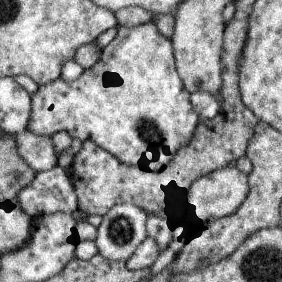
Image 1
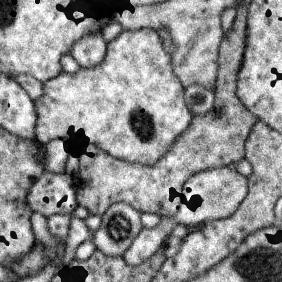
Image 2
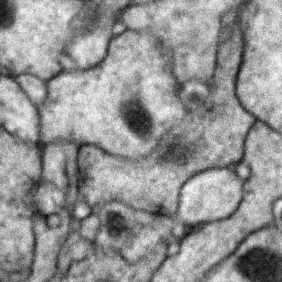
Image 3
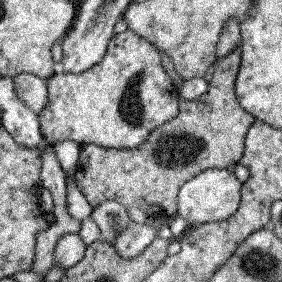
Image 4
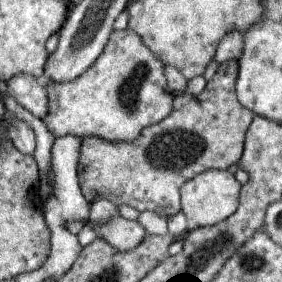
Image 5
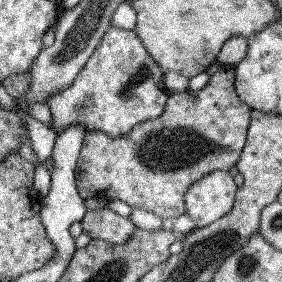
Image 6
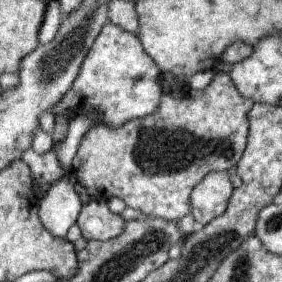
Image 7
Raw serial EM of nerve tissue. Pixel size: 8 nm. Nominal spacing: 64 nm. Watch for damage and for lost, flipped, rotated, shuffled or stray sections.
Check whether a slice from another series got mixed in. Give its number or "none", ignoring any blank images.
none

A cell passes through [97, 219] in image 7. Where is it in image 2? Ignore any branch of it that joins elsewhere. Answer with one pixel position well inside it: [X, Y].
[215, 195]

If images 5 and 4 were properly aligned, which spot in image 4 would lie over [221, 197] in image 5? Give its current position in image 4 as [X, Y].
[221, 197]

